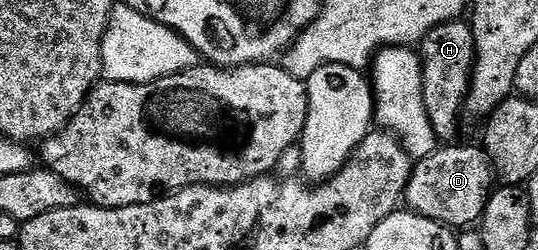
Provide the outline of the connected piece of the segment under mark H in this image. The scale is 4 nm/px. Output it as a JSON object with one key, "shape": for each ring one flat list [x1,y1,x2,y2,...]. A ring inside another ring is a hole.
{"shape":[[465,19,449,20,432,30,422,39,420,45,422,58,422,77,424,78,424,102,428,110,428,122,432,122,432,130,439,141,454,142,459,139,458,123,464,120,466,95,470,93,470,79,474,73,474,59,476,58,476,42,474,30]]}

